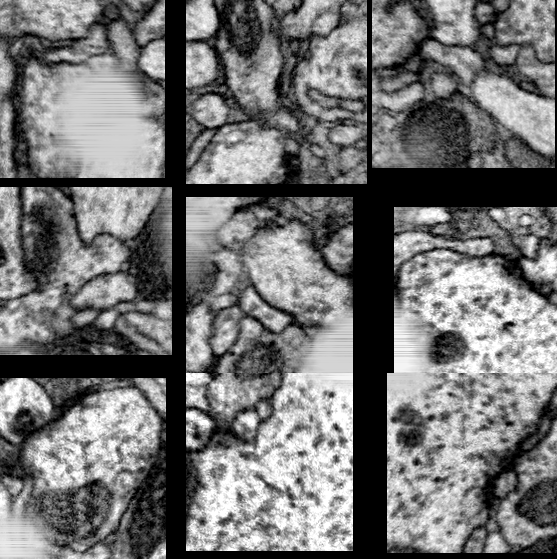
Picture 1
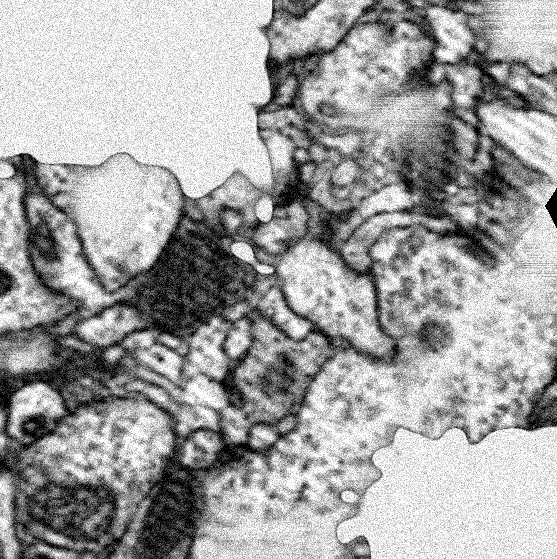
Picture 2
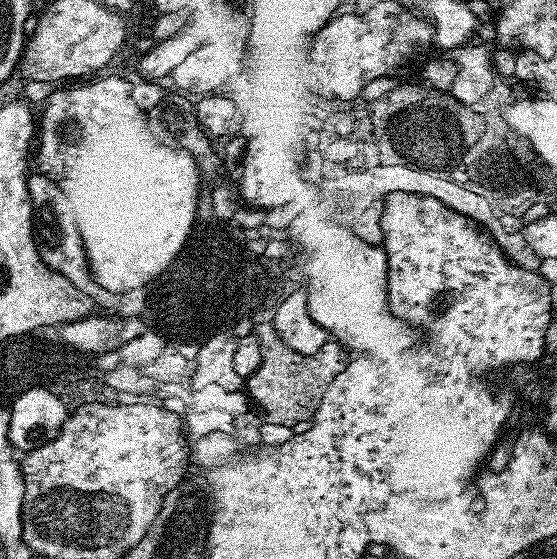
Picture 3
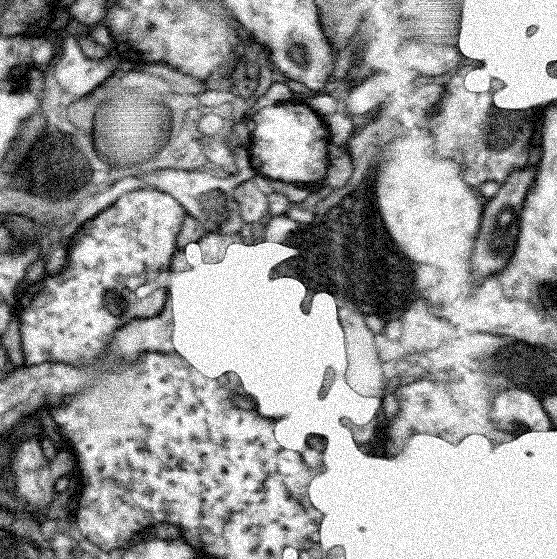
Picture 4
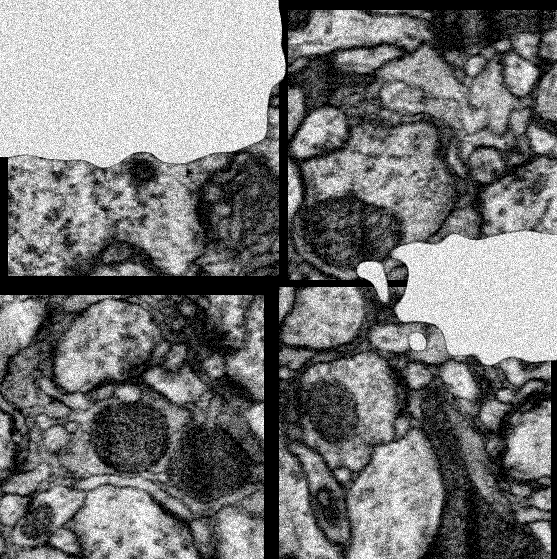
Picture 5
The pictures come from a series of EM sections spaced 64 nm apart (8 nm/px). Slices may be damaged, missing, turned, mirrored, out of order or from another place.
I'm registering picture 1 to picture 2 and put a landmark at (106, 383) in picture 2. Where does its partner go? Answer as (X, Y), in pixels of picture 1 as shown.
(91, 350)

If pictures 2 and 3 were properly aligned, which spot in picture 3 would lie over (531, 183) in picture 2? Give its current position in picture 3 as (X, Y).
(536, 174)

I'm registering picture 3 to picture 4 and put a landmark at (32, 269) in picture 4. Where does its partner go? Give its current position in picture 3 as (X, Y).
(533, 263)

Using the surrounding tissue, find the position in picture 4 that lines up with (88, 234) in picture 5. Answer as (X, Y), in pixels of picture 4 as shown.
(192, 511)

